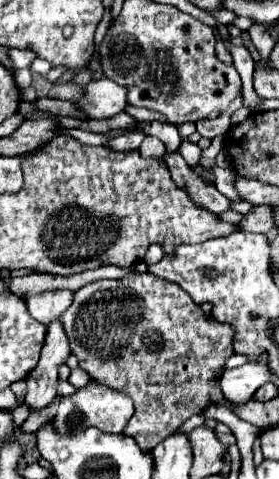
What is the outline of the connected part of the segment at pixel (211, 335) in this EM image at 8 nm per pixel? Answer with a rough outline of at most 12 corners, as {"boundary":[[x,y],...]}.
{"boundary":[[154,273],[100,279],[60,317],[154,449],[208,403],[234,329]]}

